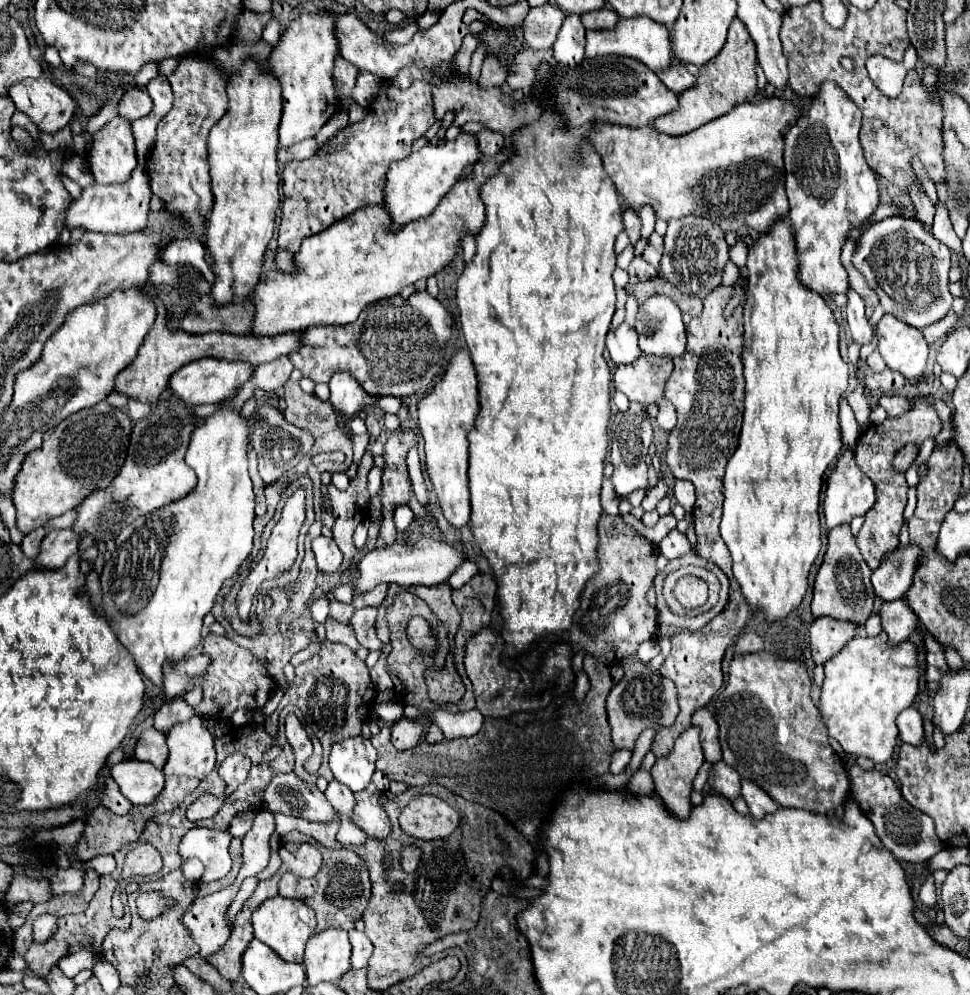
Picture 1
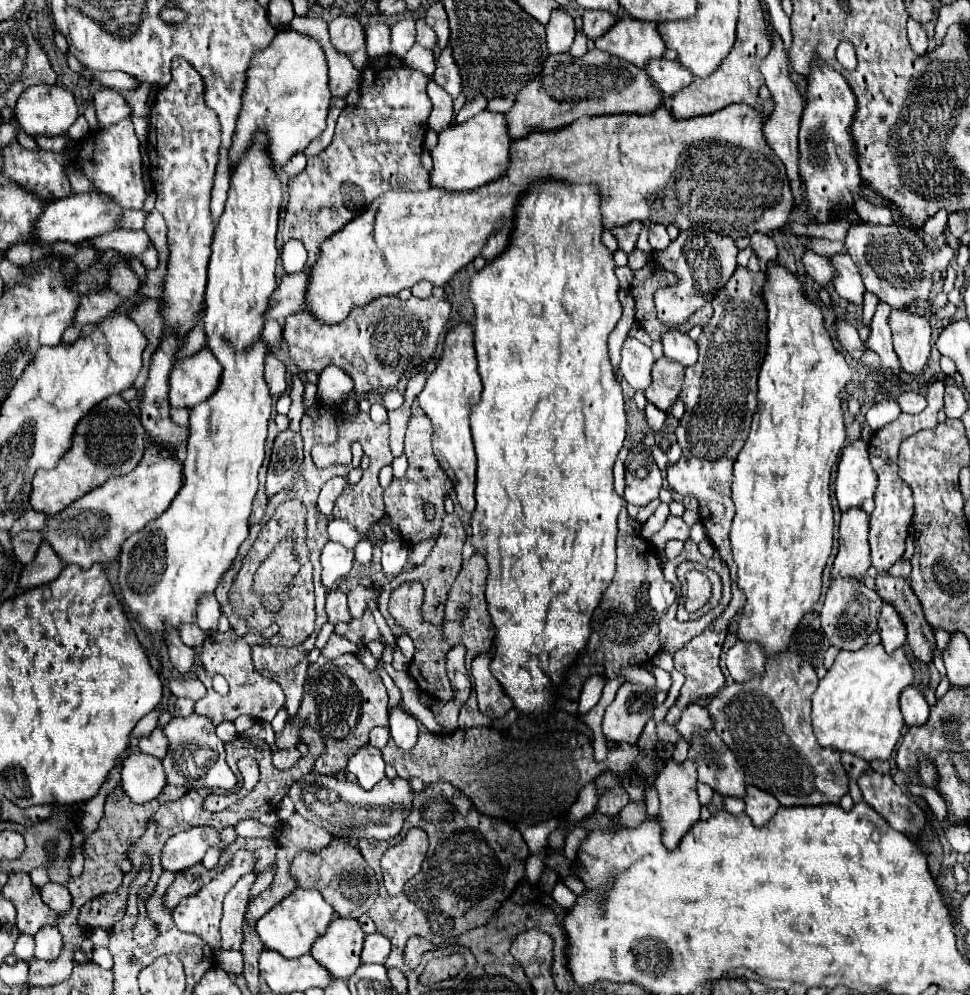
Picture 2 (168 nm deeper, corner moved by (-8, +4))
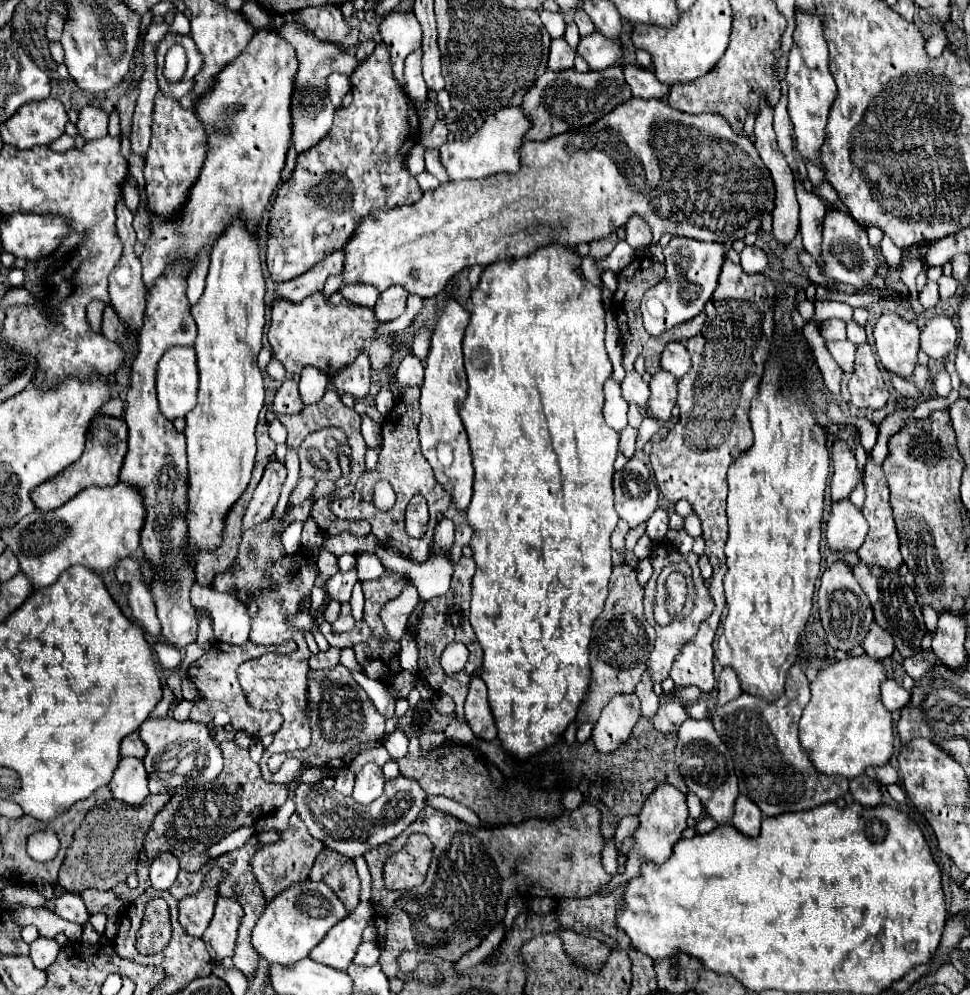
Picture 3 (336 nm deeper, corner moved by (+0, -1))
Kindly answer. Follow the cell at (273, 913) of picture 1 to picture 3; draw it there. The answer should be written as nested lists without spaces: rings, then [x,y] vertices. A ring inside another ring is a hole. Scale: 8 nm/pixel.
[[[306,879],[298,885],[290,885],[266,905],[262,917],[252,929],[252,945],[268,963],[292,965],[308,957],[308,953],[324,939],[324,935],[346,915],[346,907],[326,883],[314,883]]]

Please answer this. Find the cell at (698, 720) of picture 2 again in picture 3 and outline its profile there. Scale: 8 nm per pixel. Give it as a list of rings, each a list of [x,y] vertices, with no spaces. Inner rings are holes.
[[[670,699],[670,701],[664,701],[656,715],[650,719],[652,725],[662,731],[662,733],[670,733],[670,731],[678,731],[678,727],[682,725],[682,721],[686,721],[686,711],[684,711],[684,705],[678,701],[678,699]]]

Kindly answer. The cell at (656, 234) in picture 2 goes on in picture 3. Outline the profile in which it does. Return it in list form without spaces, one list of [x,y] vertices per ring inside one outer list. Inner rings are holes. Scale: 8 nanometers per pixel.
[[[640,215],[630,217],[630,221],[626,221],[624,227],[626,227],[626,243],[630,247],[636,249],[640,245],[650,245],[652,243],[652,231]]]

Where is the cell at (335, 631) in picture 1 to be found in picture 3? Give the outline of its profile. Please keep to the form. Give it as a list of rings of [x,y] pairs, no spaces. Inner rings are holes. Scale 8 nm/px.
[[[330,647],[326,653],[310,655],[310,659],[308,659],[310,669],[322,669],[322,671],[332,669],[332,667],[336,667],[338,663],[340,663],[340,649],[334,649],[334,647]]]

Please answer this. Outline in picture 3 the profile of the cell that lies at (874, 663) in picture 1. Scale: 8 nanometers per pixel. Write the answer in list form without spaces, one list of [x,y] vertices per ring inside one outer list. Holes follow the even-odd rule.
[[[872,623],[864,639],[864,651],[868,657],[846,657],[822,669],[810,683],[812,697],[800,719],[800,743],[810,755],[814,769],[824,775],[854,779],[866,767],[886,765],[894,751],[890,711],[880,701],[880,685],[886,679],[880,661],[894,653],[894,641],[886,629]]]

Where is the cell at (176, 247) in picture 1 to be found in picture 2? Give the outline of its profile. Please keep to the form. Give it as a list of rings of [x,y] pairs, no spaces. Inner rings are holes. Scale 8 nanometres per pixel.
[[[116,230],[96,236],[94,240],[88,240],[88,244],[94,248],[114,248],[130,256],[142,256],[148,248],[154,246],[144,230]]]

